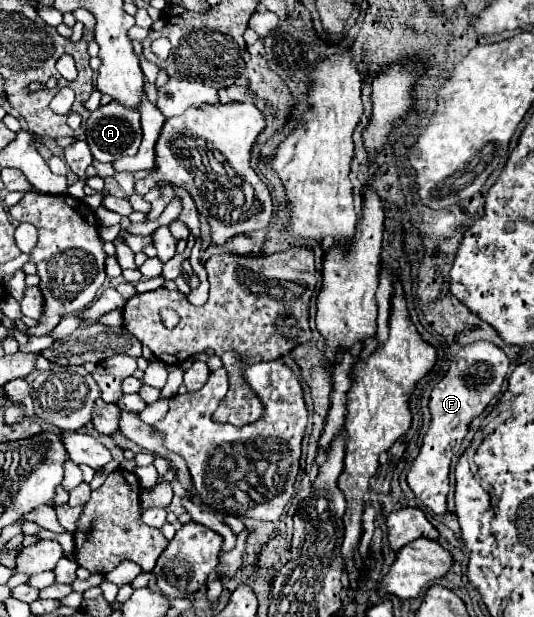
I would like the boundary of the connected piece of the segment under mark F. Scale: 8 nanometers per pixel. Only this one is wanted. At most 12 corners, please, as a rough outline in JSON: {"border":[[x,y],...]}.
{"border":[[465,345],[431,391],[431,427],[407,473],[447,513],[451,457],[501,393],[509,357]]}

